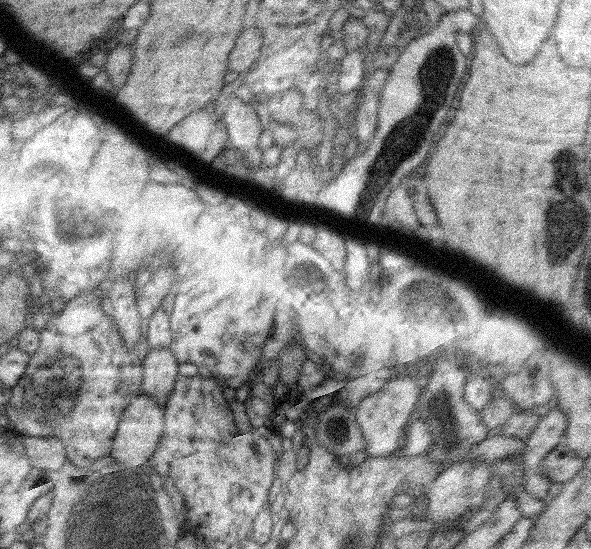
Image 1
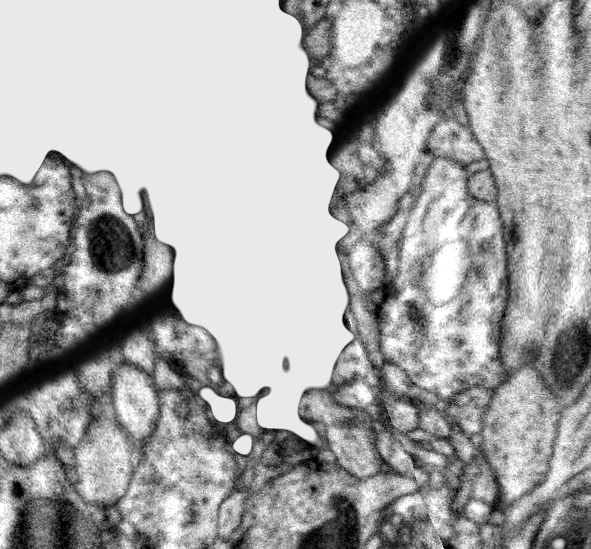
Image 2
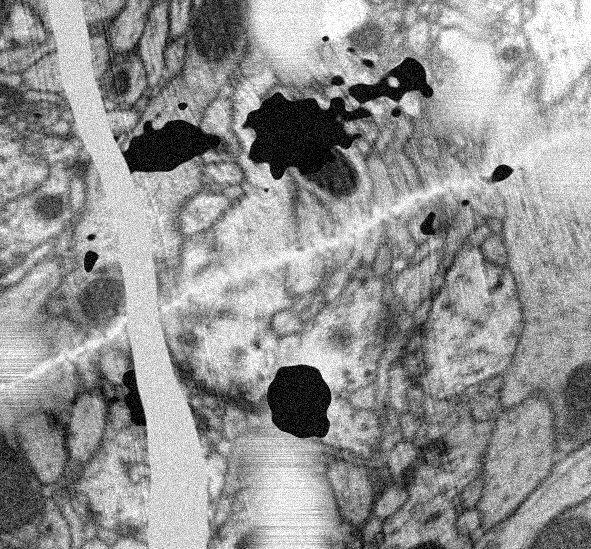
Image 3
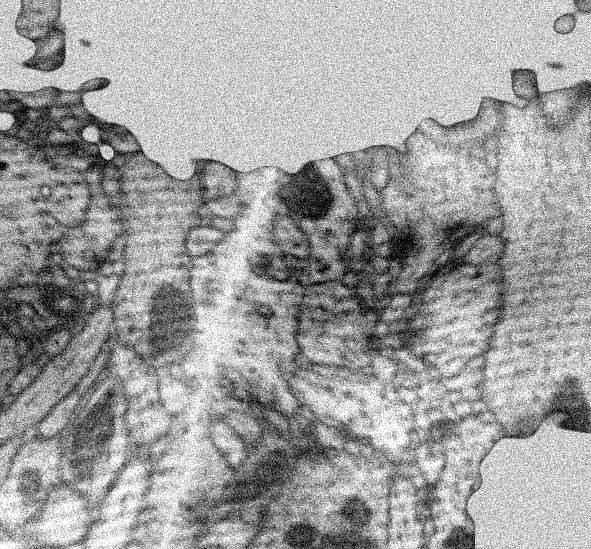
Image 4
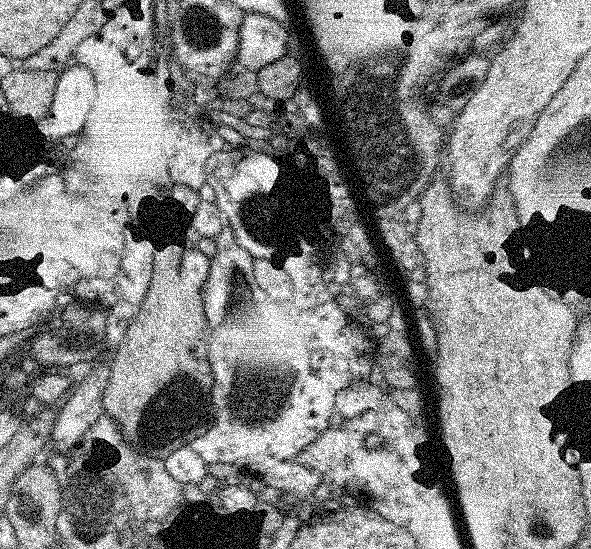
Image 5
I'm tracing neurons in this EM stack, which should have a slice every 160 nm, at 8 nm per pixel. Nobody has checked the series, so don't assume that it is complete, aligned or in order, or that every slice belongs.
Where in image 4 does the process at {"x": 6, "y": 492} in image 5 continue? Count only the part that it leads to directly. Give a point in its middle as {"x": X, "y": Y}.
{"x": 61, "y": 376}

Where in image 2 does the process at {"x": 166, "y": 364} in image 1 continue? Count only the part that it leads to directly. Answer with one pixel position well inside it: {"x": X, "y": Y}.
{"x": 135, "y": 402}

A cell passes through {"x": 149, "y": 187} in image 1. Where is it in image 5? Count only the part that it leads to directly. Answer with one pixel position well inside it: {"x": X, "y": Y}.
{"x": 193, "y": 269}

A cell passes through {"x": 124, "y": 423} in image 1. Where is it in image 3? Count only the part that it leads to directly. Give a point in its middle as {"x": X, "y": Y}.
{"x": 44, "y": 444}

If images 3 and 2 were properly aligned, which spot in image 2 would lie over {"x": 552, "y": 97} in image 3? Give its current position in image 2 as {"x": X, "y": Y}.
{"x": 527, "y": 49}

